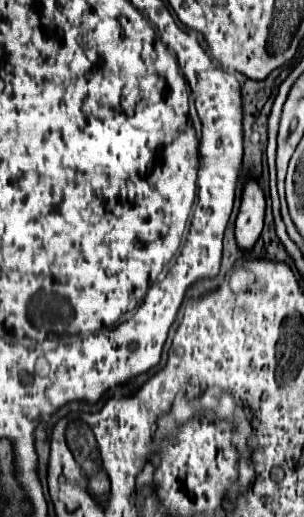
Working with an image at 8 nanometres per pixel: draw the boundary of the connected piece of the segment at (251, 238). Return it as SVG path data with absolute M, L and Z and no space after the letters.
M249 180L243 190L243 202L235 224L235 242L239 250L243 252L253 250L263 228L263 216L265 216L263 190L257 180Z

